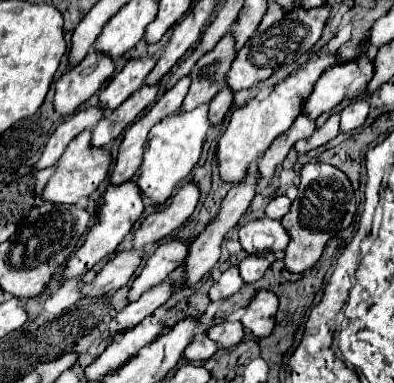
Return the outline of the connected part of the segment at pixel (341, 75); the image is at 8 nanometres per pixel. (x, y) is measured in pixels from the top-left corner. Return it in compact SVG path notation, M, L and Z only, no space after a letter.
M366 54L358 56L358 58L352 60L352 62L346 62L346 64L338 64L338 66L328 68L328 70L316 80L312 94L304 100L304 104L302 104L302 108L300 108L300 114L306 114L310 120L318 120L320 114L324 114L324 112L336 108L336 106L346 98L346 94L348 94L348 100L356 100L360 94L366 92L366 86L368 86L368 82L370 82L372 74L374 74L374 66L372 66L372 60L370 60Z

